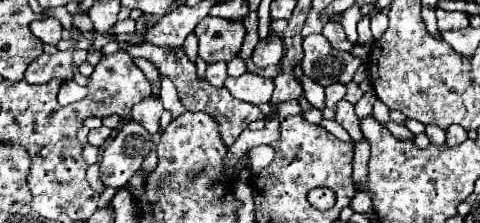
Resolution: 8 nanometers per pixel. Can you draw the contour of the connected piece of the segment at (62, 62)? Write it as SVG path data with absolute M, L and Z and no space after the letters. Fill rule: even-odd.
M72 25L73 30L71 33L71 39L73 40L72 46L65 52L55 52L55 54L41 54L39 58L35 58L29 66L27 66L27 72L25 72L25 80L29 84L45 84L53 78L59 78L59 80L71 80L73 78L73 72L71 72L71 56L75 51L77 44L77 35L81 31Z

